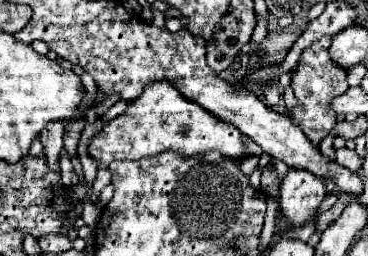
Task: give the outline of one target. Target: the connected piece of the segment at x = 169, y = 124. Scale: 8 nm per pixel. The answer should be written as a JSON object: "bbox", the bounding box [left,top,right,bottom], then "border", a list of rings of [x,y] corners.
{"bbox":[89,81,247,167],"border":[[[169,81],[149,83],[143,93],[129,103],[125,113],[107,121],[103,131],[89,141],[89,155],[97,159],[99,167],[107,167],[117,159],[155,157],[165,151],[173,151],[183,157],[219,151],[235,163],[241,163],[247,157],[247,143],[243,143],[243,135],[235,125],[221,121],[199,103],[185,99]]]}

